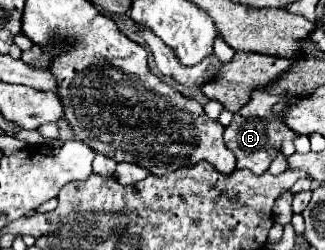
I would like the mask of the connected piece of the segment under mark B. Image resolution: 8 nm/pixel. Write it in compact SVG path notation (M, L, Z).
M255 90L251 100L239 112L233 114L231 124L225 128L225 144L235 154L237 168L247 168L253 174L267 172L271 162L279 154L281 144L285 140L295 140L299 136L293 134L293 130L289 130L289 126L285 126L285 122L281 122L281 118L273 114L273 106L277 102L281 102L281 96L273 96L265 90Z

